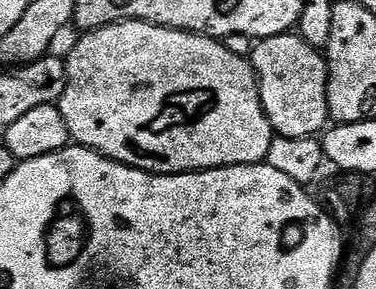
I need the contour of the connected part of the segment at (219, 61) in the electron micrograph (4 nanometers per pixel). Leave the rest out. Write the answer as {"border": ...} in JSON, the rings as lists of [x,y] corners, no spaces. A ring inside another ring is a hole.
{"border":[[[115,21],[112,25],[104,25],[82,35],[78,46],[71,51],[66,61],[64,95],[56,104],[64,115],[64,123],[68,123],[71,138],[79,146],[94,149],[97,153],[103,153],[123,165],[131,165],[134,169],[145,169],[147,173],[192,173],[200,169],[223,169],[226,165],[261,165],[276,136],[262,106],[254,66],[247,58],[228,51],[221,40],[187,33],[185,29],[153,25],[151,21]]]}

